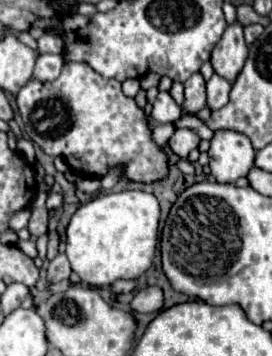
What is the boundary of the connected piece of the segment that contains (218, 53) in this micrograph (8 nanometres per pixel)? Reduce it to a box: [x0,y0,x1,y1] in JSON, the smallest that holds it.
[210,21,248,81]

